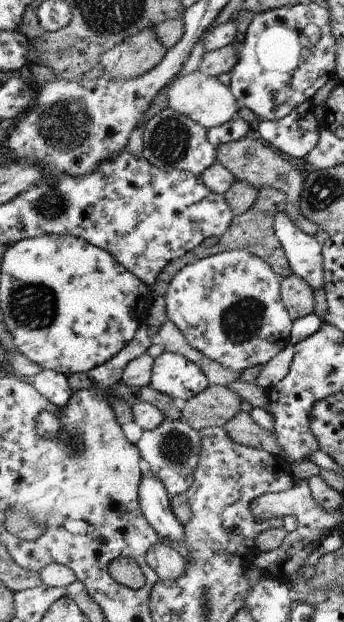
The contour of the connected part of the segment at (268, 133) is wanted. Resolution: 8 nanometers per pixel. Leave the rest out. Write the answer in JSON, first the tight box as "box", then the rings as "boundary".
{"box":[253,102,322,159],"boundary":[[[313,102],[298,105],[290,114],[274,121],[257,121],[253,131],[281,154],[302,159],[320,139],[322,126],[313,112]]]}

